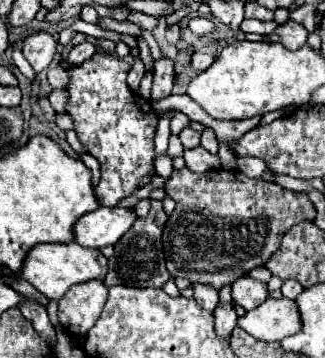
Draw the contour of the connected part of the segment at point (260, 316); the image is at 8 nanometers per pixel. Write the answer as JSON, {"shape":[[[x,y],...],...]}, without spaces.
{"shape":[[[267,298],[255,310],[245,312],[237,320],[237,326],[265,342],[279,342],[285,336],[291,336],[301,330],[301,318],[297,304],[289,298]]]}

